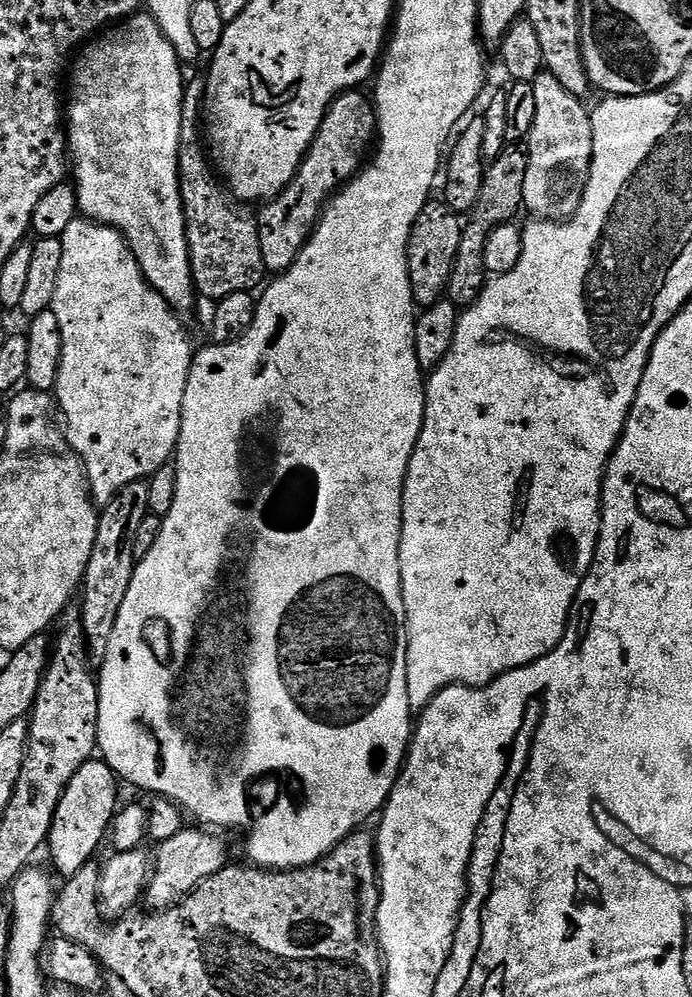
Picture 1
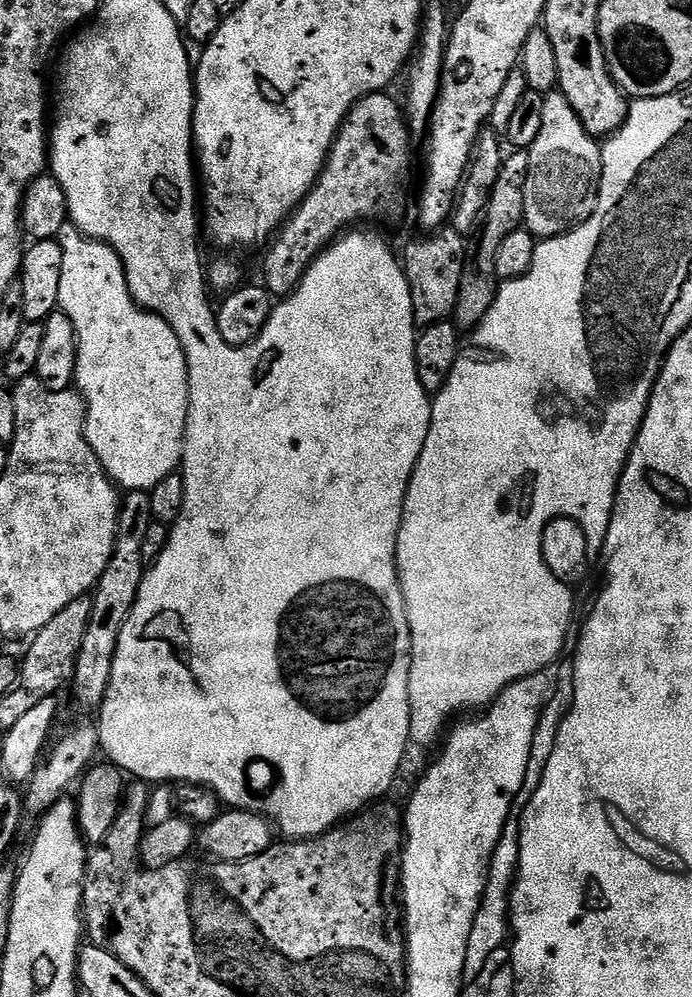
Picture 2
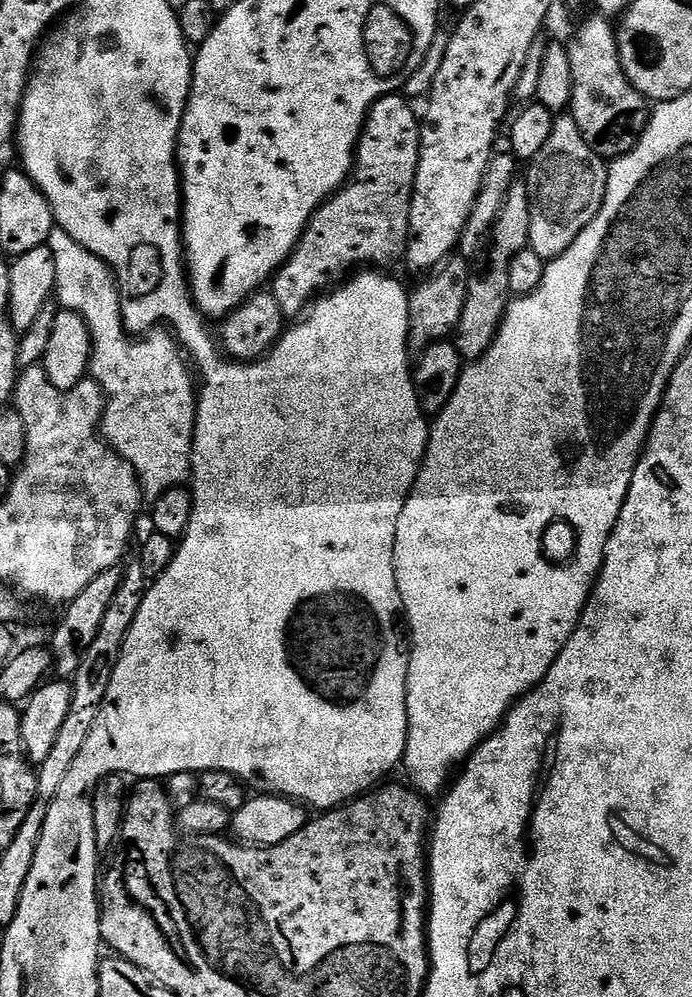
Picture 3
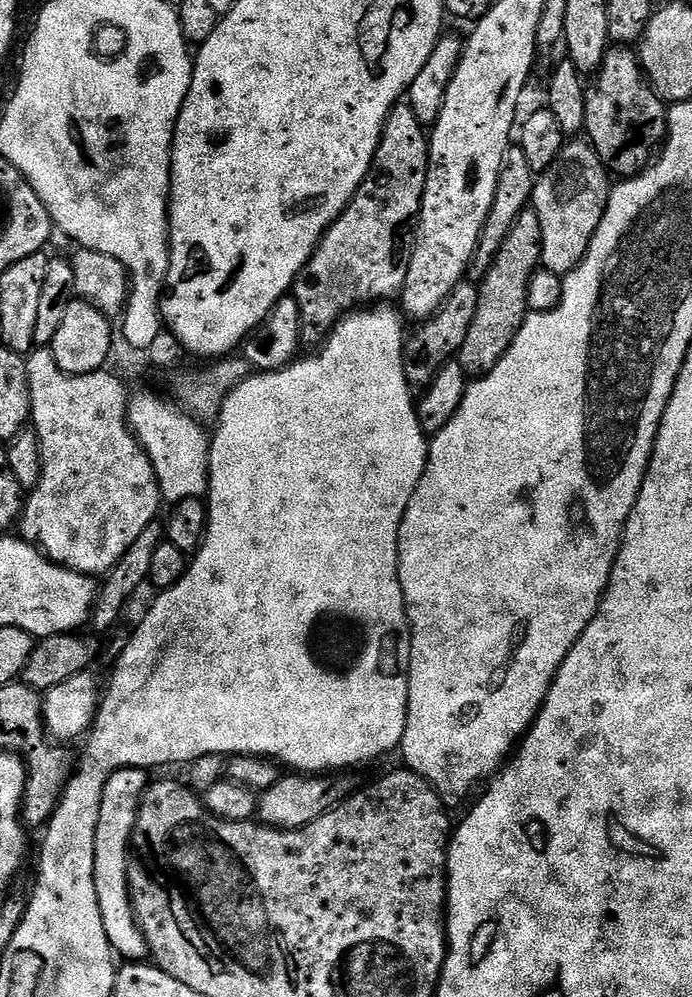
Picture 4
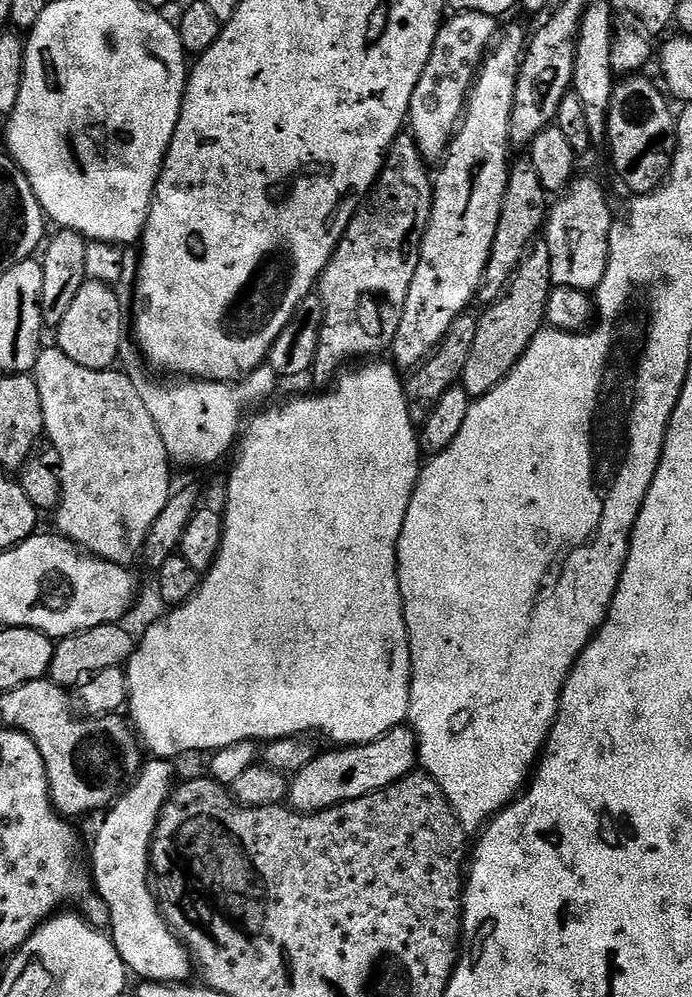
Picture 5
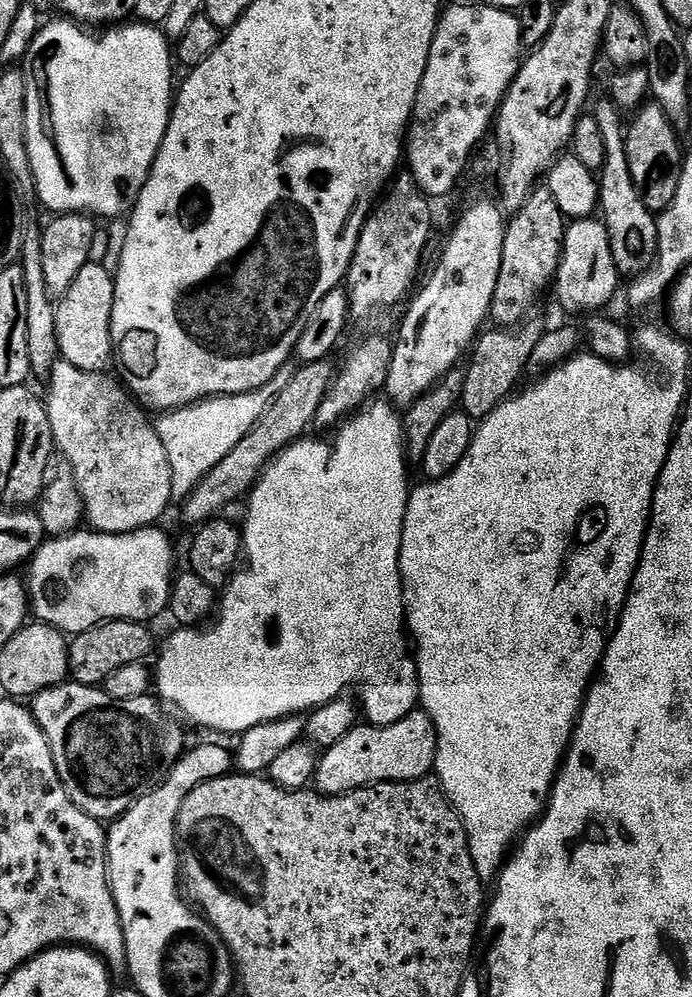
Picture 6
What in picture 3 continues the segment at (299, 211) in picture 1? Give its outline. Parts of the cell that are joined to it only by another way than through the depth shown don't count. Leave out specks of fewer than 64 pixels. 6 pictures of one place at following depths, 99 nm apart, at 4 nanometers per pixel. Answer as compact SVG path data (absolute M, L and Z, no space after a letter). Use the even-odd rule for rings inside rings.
M404 94L383 96L381 100L374 102L364 123L364 133L356 143L355 167L352 175L348 177L347 184L338 189L335 196L329 196L326 203L314 213L298 246L292 251L291 258L271 278L272 297L278 302L285 317L299 317L309 307L313 297L327 293L333 285L343 281L349 273L361 266L375 266L377 269L384 270L387 269L387 264L405 259L408 250L414 178L420 157L421 123L421 117L412 109L411 102L404 97Z

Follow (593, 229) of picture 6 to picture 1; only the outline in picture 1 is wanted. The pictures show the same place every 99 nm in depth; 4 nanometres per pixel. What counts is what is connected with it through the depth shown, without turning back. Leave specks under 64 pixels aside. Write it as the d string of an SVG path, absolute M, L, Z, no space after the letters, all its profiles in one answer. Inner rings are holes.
M541 74L531 81L534 90L534 103L538 105L534 113L534 126L526 141L528 165L526 166L526 182L524 183L524 208L533 212L536 220L568 220L582 206L584 191L588 185L588 175L592 165L592 117L589 109L584 109L585 101L581 97L570 94L558 78Z

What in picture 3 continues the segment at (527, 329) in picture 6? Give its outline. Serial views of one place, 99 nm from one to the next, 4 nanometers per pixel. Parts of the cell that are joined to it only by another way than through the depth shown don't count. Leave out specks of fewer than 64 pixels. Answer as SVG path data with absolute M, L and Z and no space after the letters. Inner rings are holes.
M517 178L510 186L510 194L506 194L506 202L498 214L492 227L490 243L484 249L484 255L475 261L472 273L468 279L466 306L462 306L462 318L454 333L456 349L471 362L480 359L488 352L494 338L500 329L505 314L508 312L510 297L511 260L520 251L528 248L530 238L530 198L528 186L523 179Z

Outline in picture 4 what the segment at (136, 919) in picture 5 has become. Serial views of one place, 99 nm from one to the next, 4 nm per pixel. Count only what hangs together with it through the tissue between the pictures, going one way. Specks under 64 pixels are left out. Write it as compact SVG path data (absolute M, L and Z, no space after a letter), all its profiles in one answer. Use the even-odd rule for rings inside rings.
M117 768L102 790L102 802L96 809L96 833L94 834L94 890L98 890L98 910L102 910L102 926L106 926L106 938L117 957L125 956L128 962L140 962L149 955L148 943L132 911L132 895L128 893L128 861L132 831L136 816L140 813L140 802L150 783L149 773L142 768Z

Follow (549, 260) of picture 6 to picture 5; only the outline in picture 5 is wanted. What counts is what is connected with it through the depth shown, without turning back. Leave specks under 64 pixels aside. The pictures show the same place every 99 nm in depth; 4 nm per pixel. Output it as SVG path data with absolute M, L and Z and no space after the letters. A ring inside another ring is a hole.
M524 158L511 165L508 173L508 185L504 195L504 205L502 214L498 218L498 234L494 234L494 246L490 250L490 258L486 262L486 271L480 280L480 291L478 300L481 305L492 304L504 295L505 288L508 287L512 273L516 267L528 255L536 236L541 235L545 227L550 211L550 196L544 191L542 178L534 170L531 159Z

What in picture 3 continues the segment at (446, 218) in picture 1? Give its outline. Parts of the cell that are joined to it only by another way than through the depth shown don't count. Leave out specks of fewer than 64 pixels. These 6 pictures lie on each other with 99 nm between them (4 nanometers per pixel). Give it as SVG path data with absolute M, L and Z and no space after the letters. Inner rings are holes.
M453 254L423 277L424 280L408 294L408 346L419 354L439 340L448 340L455 333L462 318L462 306L466 306L468 279L472 273L469 261L459 254Z

